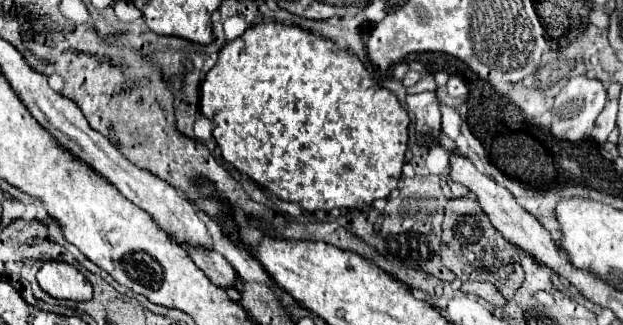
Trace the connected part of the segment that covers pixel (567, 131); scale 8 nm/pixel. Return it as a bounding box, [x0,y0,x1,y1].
[551,75,607,141]

